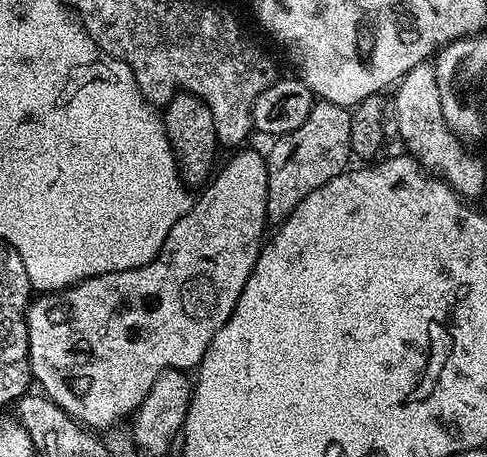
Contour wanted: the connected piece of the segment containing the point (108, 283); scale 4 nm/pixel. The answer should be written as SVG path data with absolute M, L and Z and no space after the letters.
M241 150L225 167L216 171L215 177L196 195L193 207L177 221L175 228L167 236L161 251L149 261L146 266L136 266L123 272L107 272L96 274L76 282L74 286L67 286L63 290L51 290L41 292L29 303L29 309L25 312L27 324L27 340L29 341L29 372L34 383L39 385L40 393L50 398L63 412L67 412L75 421L93 432L102 432L108 426L116 424L120 418L128 419L143 404L147 392L151 392L151 384L160 374L173 372L189 372L201 365L203 356L207 352L207 344L227 324L239 296L243 292L243 284L247 284L247 276L255 268L255 260L261 255L263 239L266 237L267 227L267 161L261 158L253 150Z

